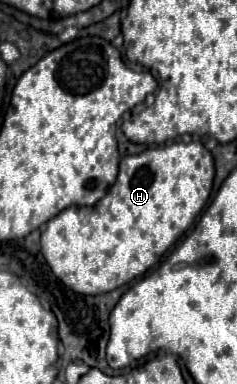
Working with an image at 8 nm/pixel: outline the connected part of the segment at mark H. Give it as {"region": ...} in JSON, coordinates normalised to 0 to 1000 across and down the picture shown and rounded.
{"region":[[[738,370],[696,385],[620,385],[595,401],[527,406],[502,427],[494,474],[401,536],[300,536],[215,568],[173,609],[173,656],[215,708],[325,766],[443,766],[646,698],[705,651],[814,589],[861,547],[899,484],[899,406],[848,370]]]}

